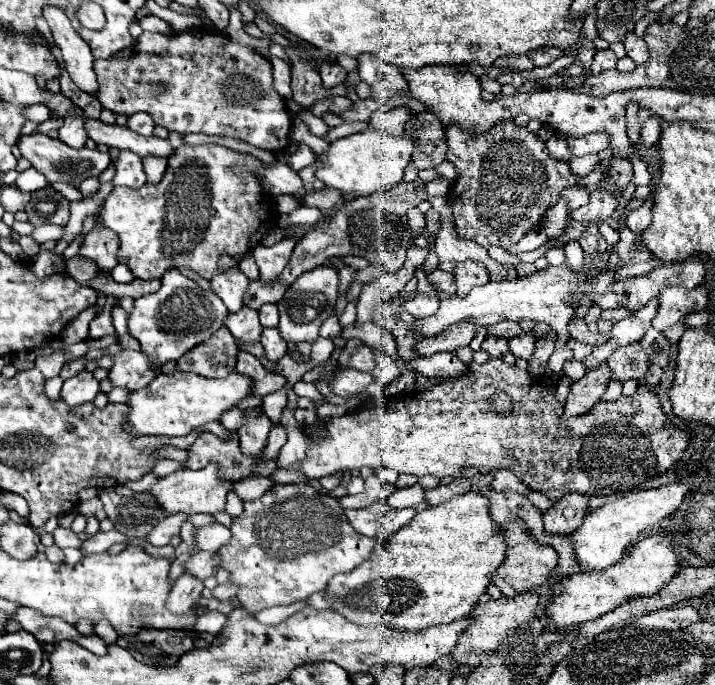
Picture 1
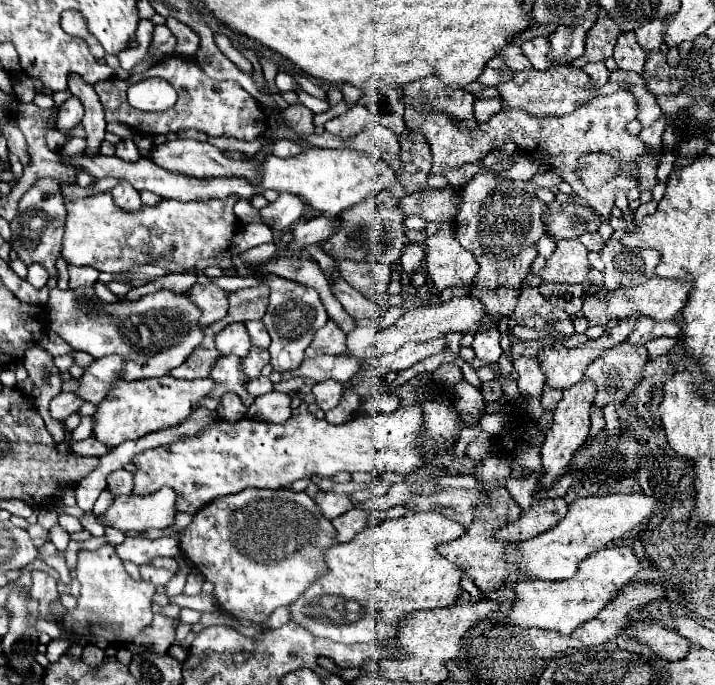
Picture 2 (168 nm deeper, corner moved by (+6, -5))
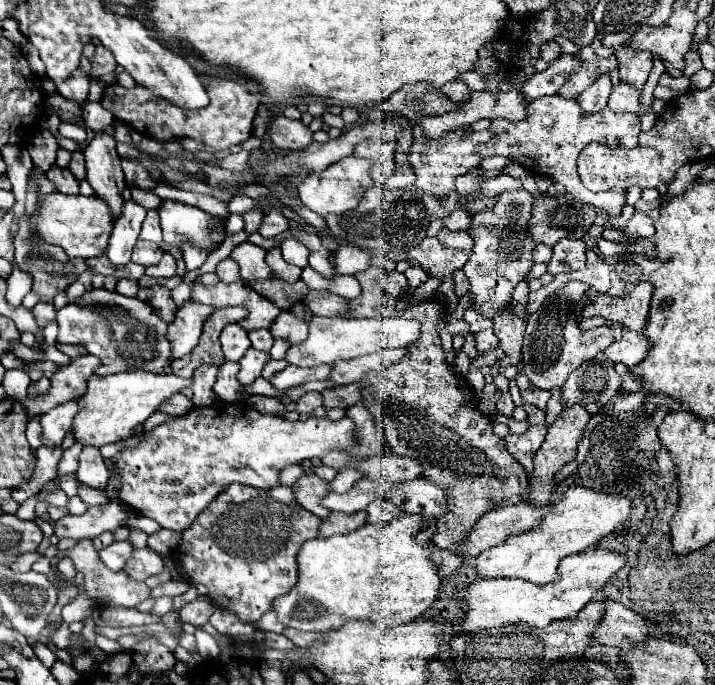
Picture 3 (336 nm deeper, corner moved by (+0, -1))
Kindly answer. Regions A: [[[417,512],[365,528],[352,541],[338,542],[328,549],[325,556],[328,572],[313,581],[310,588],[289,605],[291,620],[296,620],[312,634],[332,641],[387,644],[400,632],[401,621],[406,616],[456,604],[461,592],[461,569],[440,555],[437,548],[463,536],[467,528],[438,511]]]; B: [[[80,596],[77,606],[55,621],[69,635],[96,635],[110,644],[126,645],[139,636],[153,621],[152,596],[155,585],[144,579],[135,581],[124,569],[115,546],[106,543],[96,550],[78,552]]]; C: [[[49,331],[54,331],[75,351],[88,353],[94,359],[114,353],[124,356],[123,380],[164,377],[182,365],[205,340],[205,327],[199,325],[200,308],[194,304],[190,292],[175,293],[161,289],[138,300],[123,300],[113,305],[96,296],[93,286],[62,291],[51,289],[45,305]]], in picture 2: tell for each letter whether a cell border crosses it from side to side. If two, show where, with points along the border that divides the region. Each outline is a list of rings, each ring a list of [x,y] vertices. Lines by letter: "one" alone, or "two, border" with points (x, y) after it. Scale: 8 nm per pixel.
A: one
B: one
C: one

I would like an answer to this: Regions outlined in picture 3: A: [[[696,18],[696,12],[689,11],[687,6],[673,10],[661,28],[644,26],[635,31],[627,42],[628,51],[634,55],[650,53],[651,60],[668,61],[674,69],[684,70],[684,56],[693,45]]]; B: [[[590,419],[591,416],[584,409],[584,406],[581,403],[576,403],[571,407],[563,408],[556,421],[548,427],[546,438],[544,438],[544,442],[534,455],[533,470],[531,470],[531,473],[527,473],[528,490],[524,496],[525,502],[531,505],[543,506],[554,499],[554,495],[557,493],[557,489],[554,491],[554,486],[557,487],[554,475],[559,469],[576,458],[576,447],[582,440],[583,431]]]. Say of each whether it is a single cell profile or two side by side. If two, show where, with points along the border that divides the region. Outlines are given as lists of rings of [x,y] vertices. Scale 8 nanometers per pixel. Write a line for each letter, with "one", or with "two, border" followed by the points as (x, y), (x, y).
A: one
B: one

